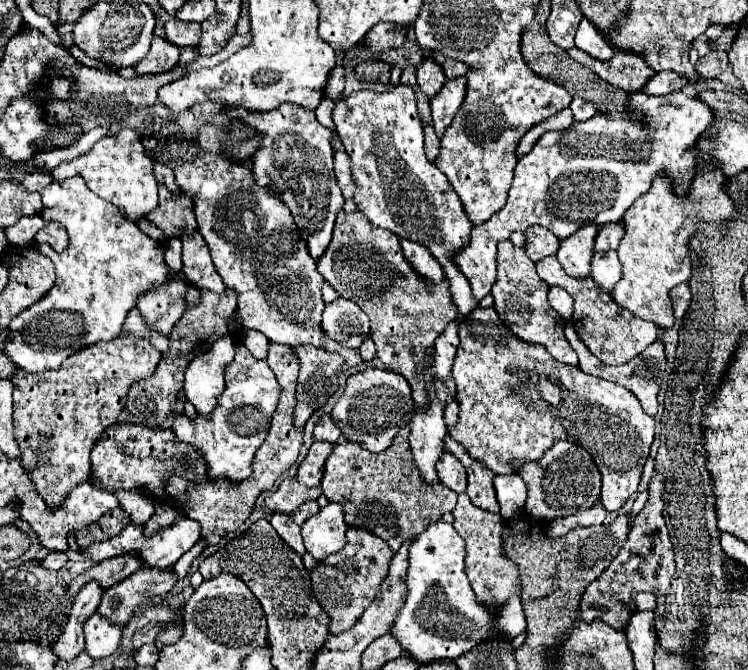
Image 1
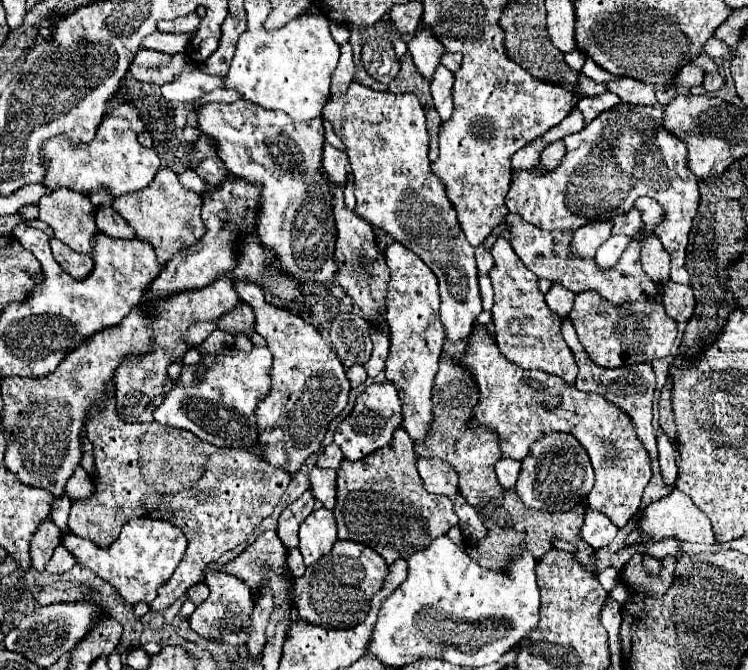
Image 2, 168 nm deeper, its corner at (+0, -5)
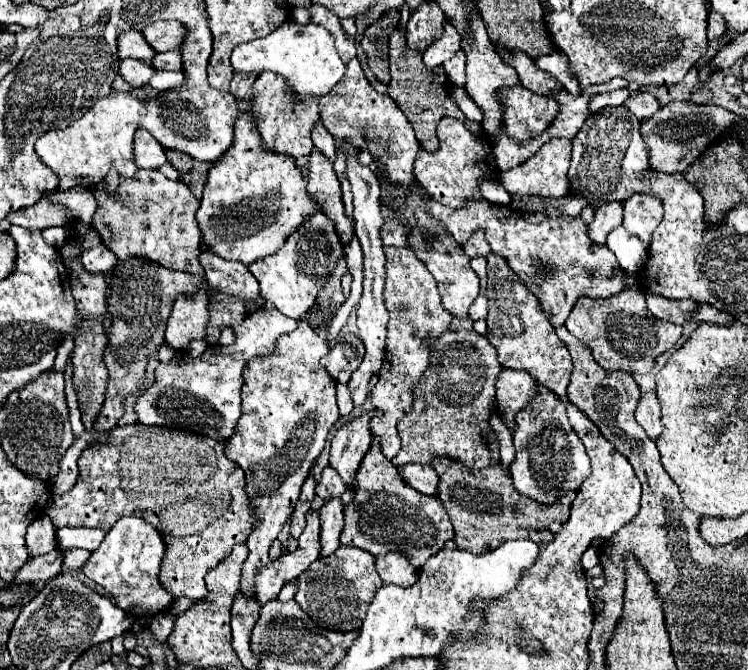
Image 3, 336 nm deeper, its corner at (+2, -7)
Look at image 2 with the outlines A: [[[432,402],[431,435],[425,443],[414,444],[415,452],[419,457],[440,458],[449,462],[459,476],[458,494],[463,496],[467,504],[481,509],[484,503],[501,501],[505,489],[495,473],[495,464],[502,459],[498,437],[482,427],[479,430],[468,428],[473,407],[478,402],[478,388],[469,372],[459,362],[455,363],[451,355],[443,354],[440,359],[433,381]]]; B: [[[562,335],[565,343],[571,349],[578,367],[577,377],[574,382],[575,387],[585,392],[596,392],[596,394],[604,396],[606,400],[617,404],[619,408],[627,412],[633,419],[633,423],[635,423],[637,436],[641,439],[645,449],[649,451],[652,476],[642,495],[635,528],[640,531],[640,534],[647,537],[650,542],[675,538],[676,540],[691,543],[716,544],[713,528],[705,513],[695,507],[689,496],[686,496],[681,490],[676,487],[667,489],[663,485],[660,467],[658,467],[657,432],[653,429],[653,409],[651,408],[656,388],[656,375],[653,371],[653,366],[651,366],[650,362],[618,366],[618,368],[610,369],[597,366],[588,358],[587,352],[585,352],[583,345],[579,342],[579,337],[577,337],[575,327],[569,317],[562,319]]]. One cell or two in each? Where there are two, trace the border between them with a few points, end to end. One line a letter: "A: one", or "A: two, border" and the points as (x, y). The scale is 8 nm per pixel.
A: one
B: two, border (672, 489), (665, 496), (653, 500), (640, 510)

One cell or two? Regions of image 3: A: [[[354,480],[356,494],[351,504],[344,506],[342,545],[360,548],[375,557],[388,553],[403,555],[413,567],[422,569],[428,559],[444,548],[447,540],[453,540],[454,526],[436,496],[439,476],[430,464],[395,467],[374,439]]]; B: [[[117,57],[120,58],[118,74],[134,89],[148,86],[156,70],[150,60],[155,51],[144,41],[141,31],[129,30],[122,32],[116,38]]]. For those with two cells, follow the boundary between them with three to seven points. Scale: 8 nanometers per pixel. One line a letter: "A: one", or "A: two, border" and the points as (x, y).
A: two, border (397, 467), (398, 475), (412, 488), (427, 495), (435, 495)
B: two, border (120, 60), (132, 57), (140, 61), (149, 61)

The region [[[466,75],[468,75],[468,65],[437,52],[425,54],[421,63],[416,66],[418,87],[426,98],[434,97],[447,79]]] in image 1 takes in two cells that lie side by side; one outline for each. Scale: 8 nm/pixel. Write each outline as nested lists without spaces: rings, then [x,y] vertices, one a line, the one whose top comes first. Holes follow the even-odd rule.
[[[432,52],[430,55],[433,59],[435,59],[435,62],[437,62],[438,65],[441,65],[447,79],[456,79],[458,77],[468,75],[468,65],[462,63],[462,61],[444,57],[444,55],[437,52]]]
[[[425,54],[421,63],[416,66],[416,79],[418,87],[426,98],[432,98],[445,84],[447,76],[445,76],[441,65],[438,65],[431,55]]]

